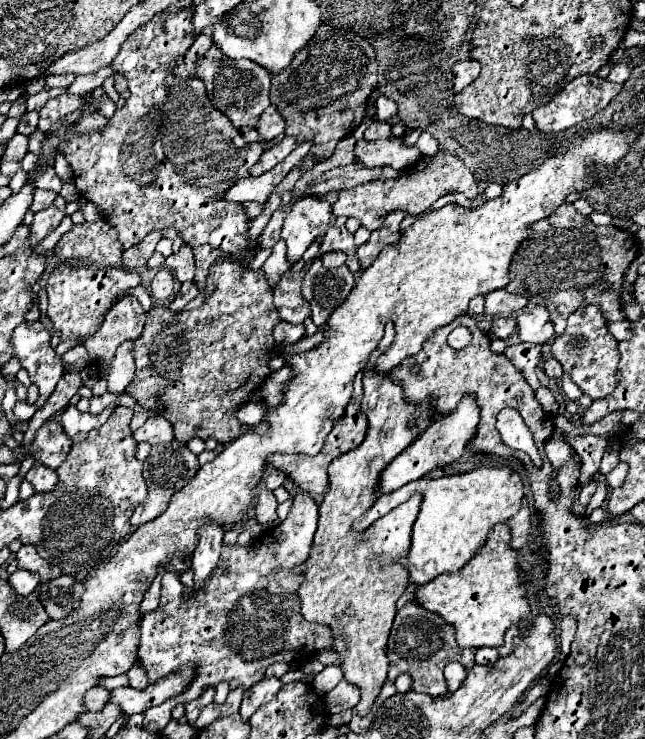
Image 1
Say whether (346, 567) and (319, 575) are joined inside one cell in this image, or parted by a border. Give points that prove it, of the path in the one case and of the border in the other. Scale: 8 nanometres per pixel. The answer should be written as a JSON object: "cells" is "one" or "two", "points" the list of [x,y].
{"cells":"one","points":[[332,571]]}

